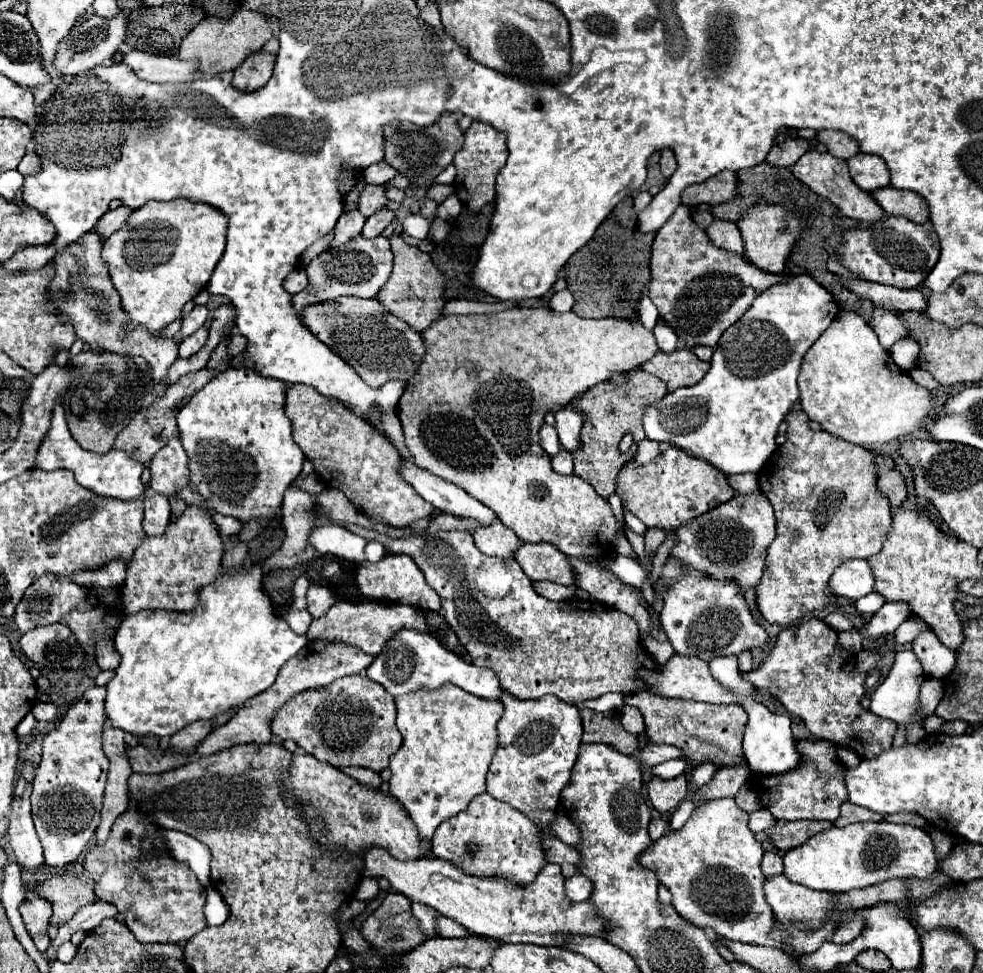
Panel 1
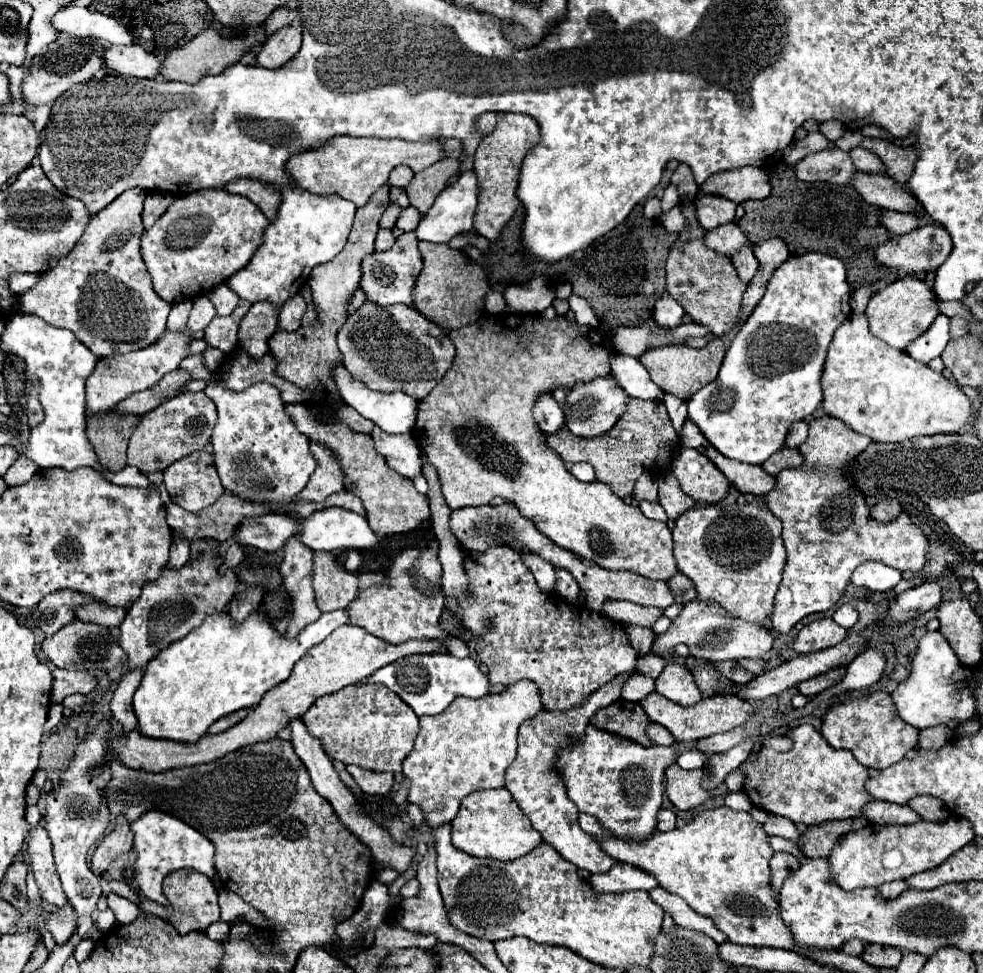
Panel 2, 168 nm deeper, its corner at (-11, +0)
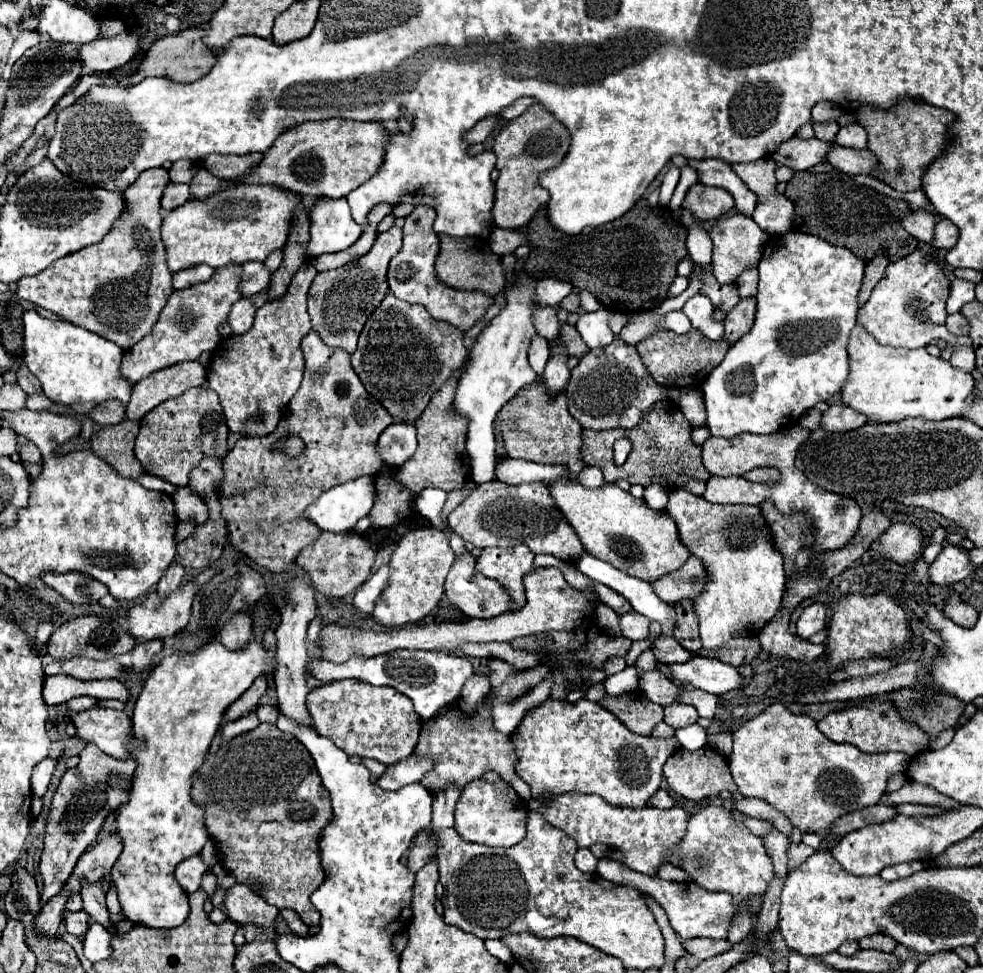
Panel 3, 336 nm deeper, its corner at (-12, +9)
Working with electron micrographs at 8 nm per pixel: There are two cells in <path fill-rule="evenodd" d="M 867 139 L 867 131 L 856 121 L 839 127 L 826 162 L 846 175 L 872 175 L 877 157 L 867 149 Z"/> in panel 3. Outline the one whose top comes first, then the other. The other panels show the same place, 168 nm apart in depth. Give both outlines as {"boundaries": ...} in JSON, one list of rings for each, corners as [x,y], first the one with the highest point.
{"boundaries":[[[[854,121],[852,124],[849,123],[839,127],[834,143],[849,149],[862,149],[867,148],[867,139],[867,131],[861,124]]],[[[832,143],[826,162],[846,175],[872,175],[877,169],[877,157],[867,148],[849,149]]]]}

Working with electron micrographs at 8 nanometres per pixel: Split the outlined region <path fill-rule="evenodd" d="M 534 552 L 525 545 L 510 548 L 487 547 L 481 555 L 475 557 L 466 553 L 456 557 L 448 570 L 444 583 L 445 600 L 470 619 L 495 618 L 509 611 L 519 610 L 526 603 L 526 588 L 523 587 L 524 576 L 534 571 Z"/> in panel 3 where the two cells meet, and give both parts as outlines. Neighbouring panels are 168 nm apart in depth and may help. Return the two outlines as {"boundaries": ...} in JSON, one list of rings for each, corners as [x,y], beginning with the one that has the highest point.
{"boundaries":[[[[525,545],[510,548],[487,547],[476,558],[478,572],[505,586],[512,600],[512,611],[526,603],[524,576],[534,571],[534,552]]],[[[466,553],[464,556],[456,557],[455,562],[448,570],[444,583],[445,600],[449,598],[449,606],[454,606],[462,614],[466,614],[470,619],[495,618],[506,612],[512,611],[512,600],[509,591],[499,582],[487,578],[483,573],[478,572],[476,559]]]]}

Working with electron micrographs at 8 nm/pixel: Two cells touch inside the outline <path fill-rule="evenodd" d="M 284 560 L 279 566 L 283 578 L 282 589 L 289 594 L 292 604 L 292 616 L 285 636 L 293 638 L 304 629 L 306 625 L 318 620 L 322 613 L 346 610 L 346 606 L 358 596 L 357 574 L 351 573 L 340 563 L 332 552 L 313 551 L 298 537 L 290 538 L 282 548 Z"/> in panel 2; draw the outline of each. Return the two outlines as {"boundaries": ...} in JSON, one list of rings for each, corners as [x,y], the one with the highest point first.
{"boundaries":[[[[298,537],[290,538],[282,548],[284,560],[279,566],[282,589],[289,594],[292,616],[285,636],[293,638],[322,615],[313,591],[314,552]]],[[[316,551],[314,552],[314,569],[313,569],[313,591],[315,601],[321,613],[334,612],[337,610],[346,610],[346,606],[358,596],[357,574],[351,573],[340,563],[339,559],[332,552]]]]}

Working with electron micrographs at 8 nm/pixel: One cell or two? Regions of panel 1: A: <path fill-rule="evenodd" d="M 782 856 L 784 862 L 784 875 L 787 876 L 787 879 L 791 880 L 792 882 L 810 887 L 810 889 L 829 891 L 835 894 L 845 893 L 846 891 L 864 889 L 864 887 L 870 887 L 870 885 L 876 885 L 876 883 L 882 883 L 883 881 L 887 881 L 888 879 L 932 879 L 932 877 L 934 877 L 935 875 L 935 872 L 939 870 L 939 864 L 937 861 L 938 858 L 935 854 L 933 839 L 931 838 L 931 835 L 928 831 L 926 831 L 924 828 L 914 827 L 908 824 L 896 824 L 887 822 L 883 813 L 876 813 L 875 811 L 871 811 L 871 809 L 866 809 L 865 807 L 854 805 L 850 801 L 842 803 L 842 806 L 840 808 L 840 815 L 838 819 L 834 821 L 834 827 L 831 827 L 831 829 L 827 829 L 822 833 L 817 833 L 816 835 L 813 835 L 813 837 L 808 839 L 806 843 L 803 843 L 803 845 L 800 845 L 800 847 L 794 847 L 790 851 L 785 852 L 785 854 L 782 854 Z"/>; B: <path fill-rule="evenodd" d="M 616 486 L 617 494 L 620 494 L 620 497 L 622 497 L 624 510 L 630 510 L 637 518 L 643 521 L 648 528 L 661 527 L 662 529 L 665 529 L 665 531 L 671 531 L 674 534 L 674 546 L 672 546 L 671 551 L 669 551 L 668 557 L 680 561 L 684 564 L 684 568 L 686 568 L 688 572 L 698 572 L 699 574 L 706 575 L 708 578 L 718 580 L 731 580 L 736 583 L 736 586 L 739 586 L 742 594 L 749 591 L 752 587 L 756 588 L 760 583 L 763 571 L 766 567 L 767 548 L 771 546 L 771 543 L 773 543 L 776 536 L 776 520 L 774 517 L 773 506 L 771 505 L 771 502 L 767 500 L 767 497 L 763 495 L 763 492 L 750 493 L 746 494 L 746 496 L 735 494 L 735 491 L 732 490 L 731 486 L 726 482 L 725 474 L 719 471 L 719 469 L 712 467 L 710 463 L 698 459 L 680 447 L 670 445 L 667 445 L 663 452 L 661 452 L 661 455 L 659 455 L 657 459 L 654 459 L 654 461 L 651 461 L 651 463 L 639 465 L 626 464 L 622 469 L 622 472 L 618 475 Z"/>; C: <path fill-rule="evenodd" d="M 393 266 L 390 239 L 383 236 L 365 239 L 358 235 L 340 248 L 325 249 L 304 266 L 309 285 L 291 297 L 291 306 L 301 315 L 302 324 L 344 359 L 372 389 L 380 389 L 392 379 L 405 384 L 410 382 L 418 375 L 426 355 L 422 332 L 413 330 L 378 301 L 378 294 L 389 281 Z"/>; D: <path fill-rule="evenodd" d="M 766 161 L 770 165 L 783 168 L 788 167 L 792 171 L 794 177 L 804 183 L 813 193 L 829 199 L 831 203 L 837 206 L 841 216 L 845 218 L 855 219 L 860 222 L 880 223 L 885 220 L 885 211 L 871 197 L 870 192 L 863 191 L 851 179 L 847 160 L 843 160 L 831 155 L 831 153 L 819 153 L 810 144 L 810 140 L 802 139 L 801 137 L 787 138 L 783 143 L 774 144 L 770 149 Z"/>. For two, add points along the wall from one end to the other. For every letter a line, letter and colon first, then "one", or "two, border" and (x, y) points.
A: two, border (884, 820), (857, 821), (842, 826), (834, 826)
B: two, border (735, 494), (726, 502), (722, 502), (694, 516), (671, 531)
C: two, border (377, 298), (344, 295), (337, 299), (309, 304), (301, 311), (301, 314)
D: two, border (812, 147), (800, 157), (789, 167)

